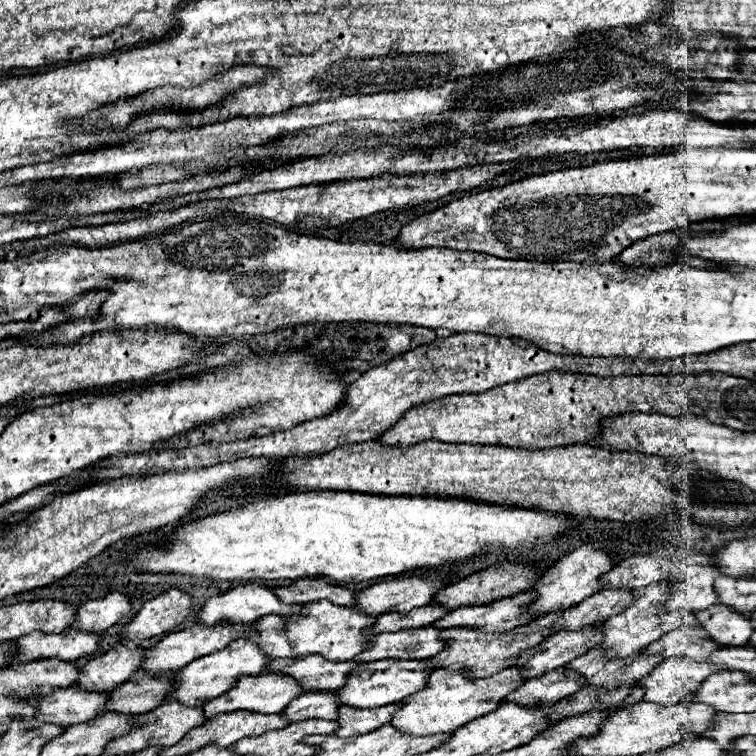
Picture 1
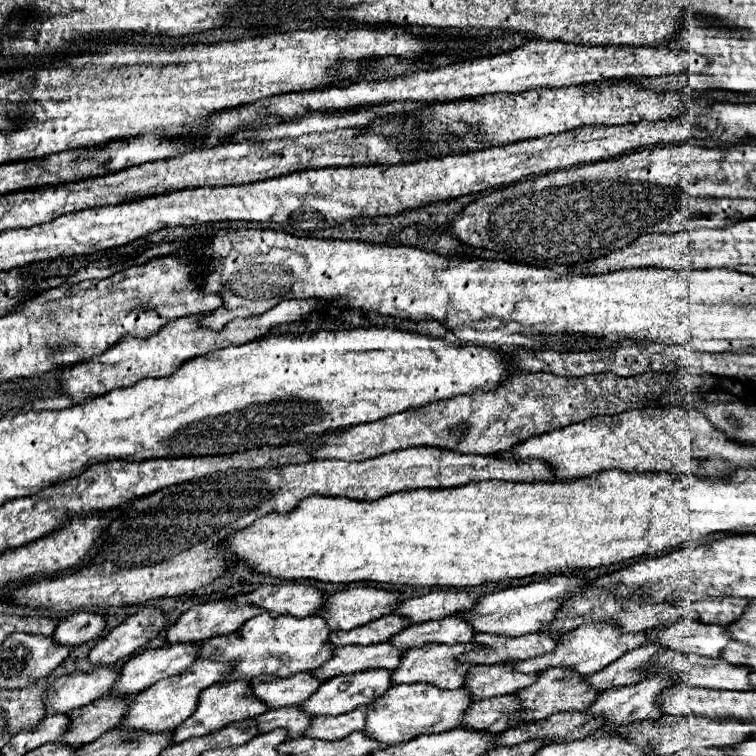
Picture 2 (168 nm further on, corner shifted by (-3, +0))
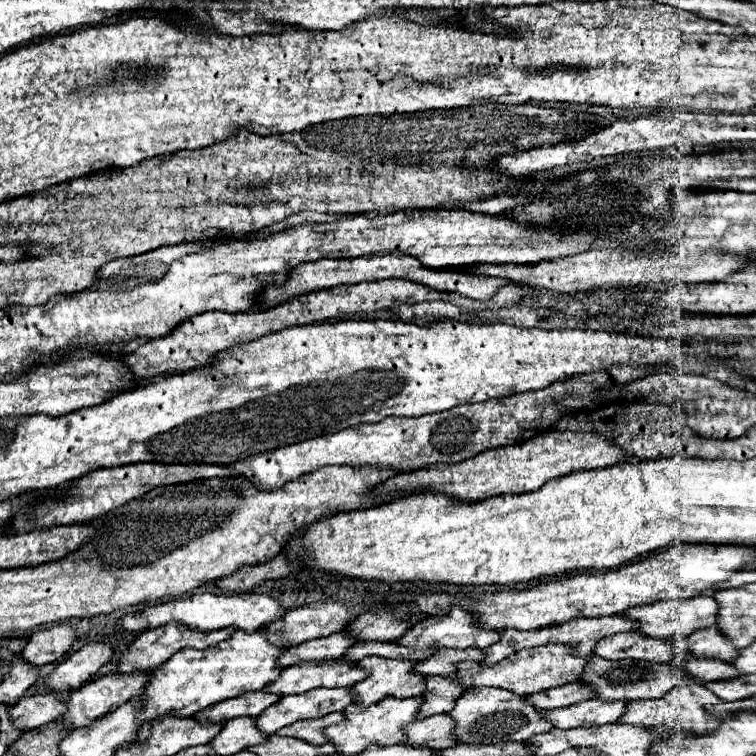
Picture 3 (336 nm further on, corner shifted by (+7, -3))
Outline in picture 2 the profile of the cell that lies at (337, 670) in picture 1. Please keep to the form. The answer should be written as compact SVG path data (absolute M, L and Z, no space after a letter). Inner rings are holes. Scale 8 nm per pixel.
M298 672L286 678L280 676L270 676L270 674L260 674L252 678L252 688L254 694L266 702L270 708L284 708L290 704L302 704L308 700L324 682L312 672Z

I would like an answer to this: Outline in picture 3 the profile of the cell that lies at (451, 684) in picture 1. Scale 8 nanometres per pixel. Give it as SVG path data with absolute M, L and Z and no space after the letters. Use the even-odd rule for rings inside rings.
M420 697L412 699L384 699L384 703L376 703L374 707L352 707L344 709L344 721L330 725L324 729L328 743L336 745L340 755L358 755L366 751L370 745L398 745L404 743L404 727L418 719L416 711L420 709Z

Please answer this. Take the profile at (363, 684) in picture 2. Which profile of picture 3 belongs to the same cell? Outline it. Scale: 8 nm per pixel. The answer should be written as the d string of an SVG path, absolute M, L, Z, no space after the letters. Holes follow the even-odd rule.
M316 689L304 695L288 695L280 697L278 703L270 705L256 717L256 727L266 735L276 733L278 729L292 725L300 719L316 719L320 715L328 715L332 711L344 711L346 705L352 703L352 695L348 689Z

